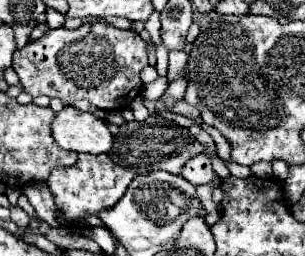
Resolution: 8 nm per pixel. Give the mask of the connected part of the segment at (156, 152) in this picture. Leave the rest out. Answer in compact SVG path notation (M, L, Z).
M149 115L143 123L139 121L129 121L125 125L121 125L119 129L119 135L115 137L115 143L113 143L113 149L109 151L109 157L117 163L117 165L125 165L127 169L133 169L135 173L151 173L151 171L157 171L157 169L163 169L163 171L169 171L173 175L179 175L183 165L193 157L193 155L199 155L203 151L203 147L193 141L191 147L187 149L179 149L179 155L177 155L177 149L173 151L171 149L171 139L175 135L181 135L185 133L187 135L187 129L185 127L179 127L177 123L171 123L169 119L165 117L159 117L159 115Z

